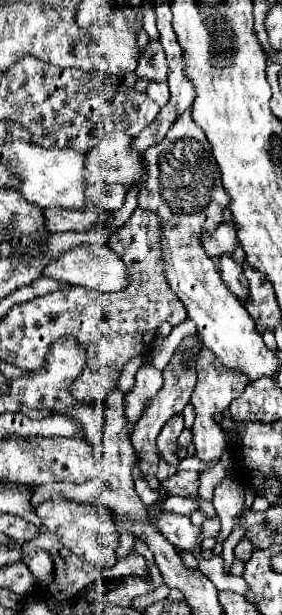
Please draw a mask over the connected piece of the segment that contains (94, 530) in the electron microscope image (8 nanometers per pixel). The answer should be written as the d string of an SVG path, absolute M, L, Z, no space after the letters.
M59 497L57 501L51 499L41 503L37 507L37 515L47 527L47 531L61 535L65 547L69 547L75 555L79 555L93 567L107 569L117 563L115 551L119 547L119 531L113 519L109 519L109 515L101 515L101 511L93 511L93 507L81 507L79 503L67 501L63 497Z

